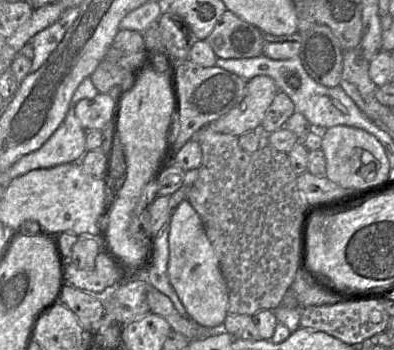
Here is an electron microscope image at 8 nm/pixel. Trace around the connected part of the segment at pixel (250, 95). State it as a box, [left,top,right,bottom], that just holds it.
[207,76,279,136]

